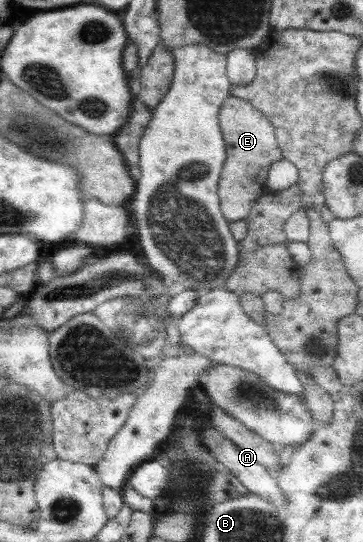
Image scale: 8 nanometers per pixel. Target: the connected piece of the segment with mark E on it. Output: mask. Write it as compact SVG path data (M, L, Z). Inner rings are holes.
M229 95L220 108L219 124L227 156L217 191L221 213L229 222L246 220L253 203L270 191L266 186L268 169L272 163L282 159L282 153L270 120L249 101Z

